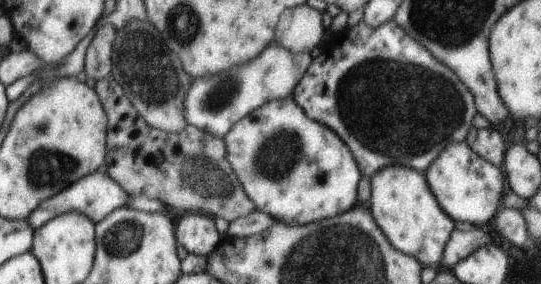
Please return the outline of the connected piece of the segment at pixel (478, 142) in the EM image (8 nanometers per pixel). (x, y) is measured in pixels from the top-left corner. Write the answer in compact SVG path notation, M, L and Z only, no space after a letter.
M474 127L469 130L465 141L483 159L490 161L499 168L503 166L505 157L504 140L495 129L477 129Z

